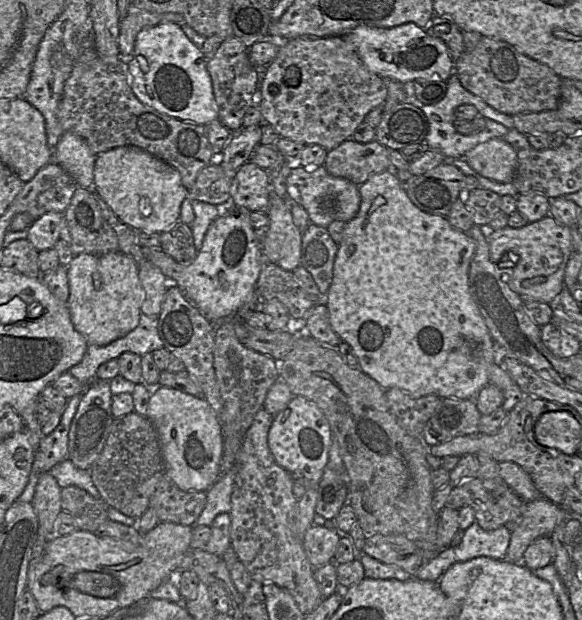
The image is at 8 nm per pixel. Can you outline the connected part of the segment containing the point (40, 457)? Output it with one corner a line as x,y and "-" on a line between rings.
83,393
69,398
57,427
50,434
42,436
35,450
29,481
16,502
32,503
39,477
68,458
69,428
82,396

